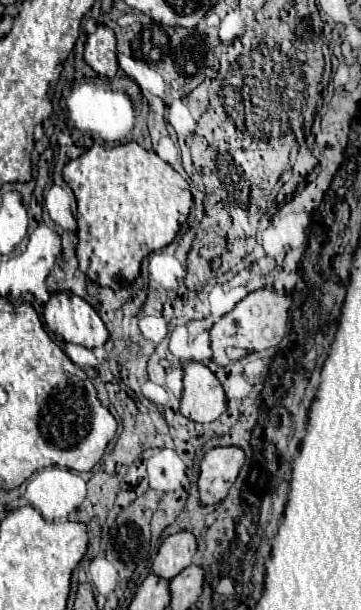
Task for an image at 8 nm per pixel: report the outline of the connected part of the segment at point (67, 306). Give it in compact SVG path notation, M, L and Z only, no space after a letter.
M71 291L53 293L43 307L43 319L47 329L57 337L63 337L67 343L93 349L101 347L109 339L97 311Z

